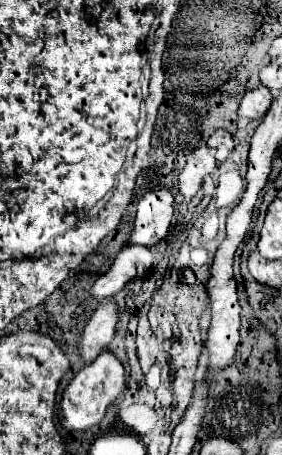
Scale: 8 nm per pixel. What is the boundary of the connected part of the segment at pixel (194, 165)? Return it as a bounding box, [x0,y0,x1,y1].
[178,147,218,199]

